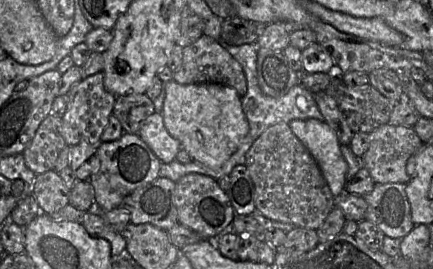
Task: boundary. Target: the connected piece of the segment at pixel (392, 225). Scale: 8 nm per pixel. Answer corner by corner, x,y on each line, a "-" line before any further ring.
375,184
363,197
367,203
365,218
374,223
385,236
402,239
414,227
405,184

